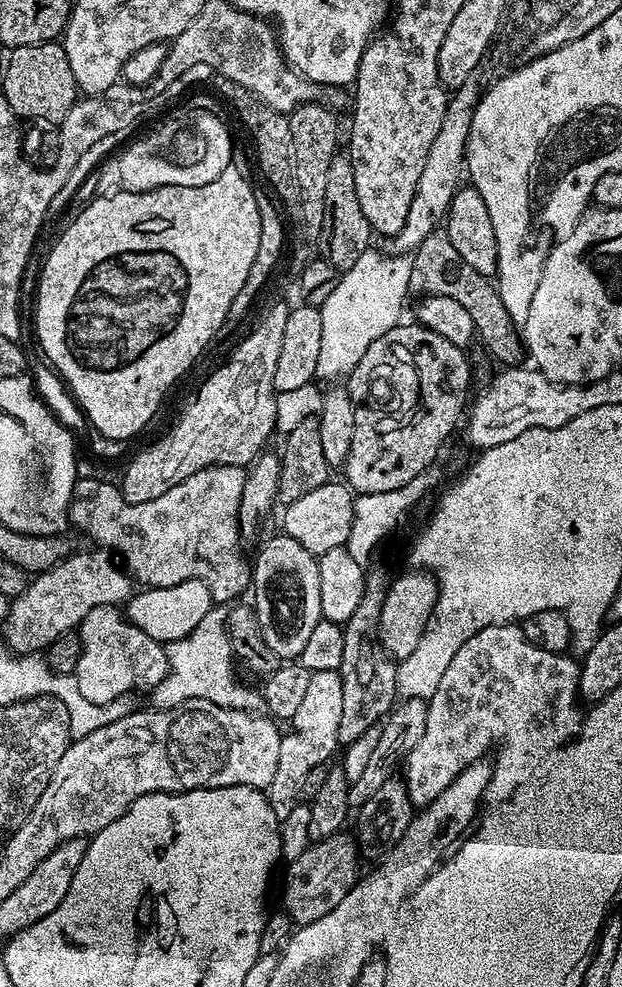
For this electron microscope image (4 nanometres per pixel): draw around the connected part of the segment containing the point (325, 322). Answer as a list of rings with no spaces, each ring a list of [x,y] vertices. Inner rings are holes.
[[[375,250],[364,252],[362,258],[358,258],[358,262],[354,262],[354,266],[337,279],[334,290],[330,290],[330,298],[326,298],[326,302],[319,305],[319,309],[322,314],[322,346],[318,350],[316,375],[321,381],[332,380],[328,382],[339,381],[336,380],[339,376],[340,379],[347,377],[348,373],[354,370],[354,366],[358,366],[362,354],[370,350],[373,342],[382,338],[382,334],[386,334],[402,320],[398,305],[380,304],[380,256]]]

